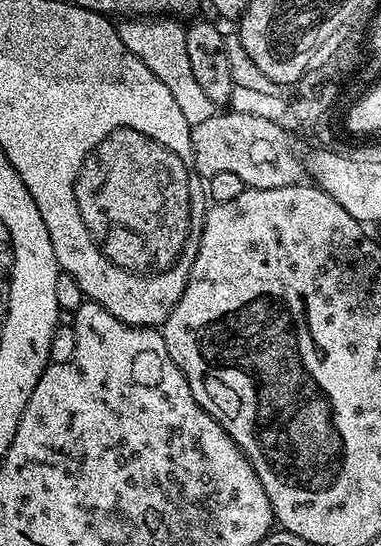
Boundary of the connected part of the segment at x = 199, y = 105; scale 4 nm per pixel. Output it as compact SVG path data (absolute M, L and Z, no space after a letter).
M126 17L117 24L117 29L128 53L136 53L136 57L140 57L140 61L144 61L144 65L152 69L152 74L170 90L180 113L184 113L184 121L188 121L191 128L215 115L216 105L196 82L188 62L188 49L184 46L186 27L177 22L179 20L174 17Z

